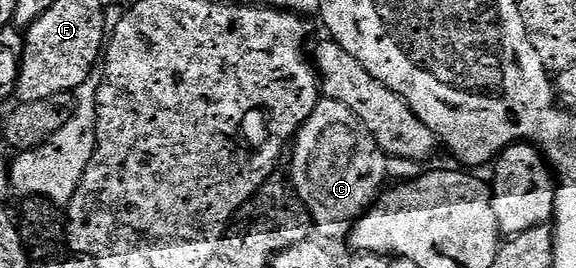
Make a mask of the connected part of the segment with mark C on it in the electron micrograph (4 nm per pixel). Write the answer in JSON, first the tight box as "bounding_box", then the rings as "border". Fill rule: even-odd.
{"bounding_box":[293,103,390,240],"border":[[[330,103],[329,109],[314,112],[311,118],[297,131],[293,148],[293,188],[296,199],[309,211],[309,219],[312,227],[317,228],[326,236],[324,239],[337,240],[350,231],[351,225],[357,217],[362,215],[380,197],[385,184],[385,171],[388,170],[390,161],[384,155],[365,156],[361,149],[361,136],[363,132],[360,127],[339,104]]]}

